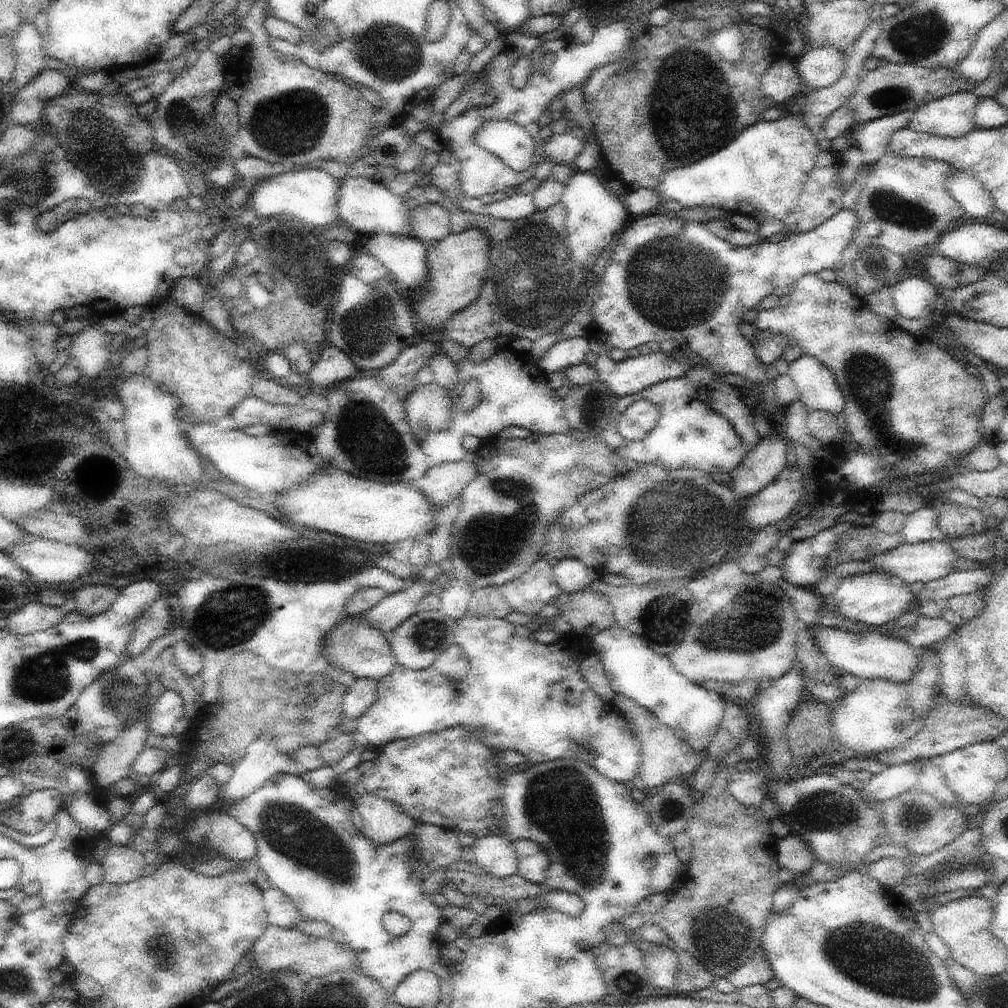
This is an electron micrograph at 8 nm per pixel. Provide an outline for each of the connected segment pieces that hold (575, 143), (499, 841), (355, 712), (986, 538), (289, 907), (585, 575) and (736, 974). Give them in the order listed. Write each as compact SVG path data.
M571 133L552 134L544 141L544 153L554 165L574 166L574 160L580 156L586 140L576 138Z
M504 835L482 836L472 848L475 861L486 873L496 877L508 877L519 873L514 844Z
M372 678L358 679L352 688L347 690L343 701L344 715L347 720L360 718L377 700L377 684Z
M968 534L968 536L948 536L946 540L952 546L952 550L958 552L960 558L971 561L992 560L994 555L994 543L989 534Z
M271 887L263 892L262 897L269 924L296 929L296 924L302 920L303 915L288 896L278 888Z
M564 558L553 568L554 579L558 587L565 593L576 593L588 589L592 582L602 577L596 570L588 568L582 560Z
M758 950L745 964L742 964L738 970L728 974L726 979L735 987L744 988L750 984L766 984L768 981L775 979L772 966L768 958L764 956L762 950Z

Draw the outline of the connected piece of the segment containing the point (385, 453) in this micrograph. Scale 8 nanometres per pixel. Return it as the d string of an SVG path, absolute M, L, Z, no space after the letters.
M413 343L391 365L326 388L327 420L312 434L312 439L328 465L360 478L380 482L414 485L422 476L426 476L434 463L423 452L416 434L411 433L405 402L419 384L416 378L418 372L430 360L430 356L440 350L439 343Z

